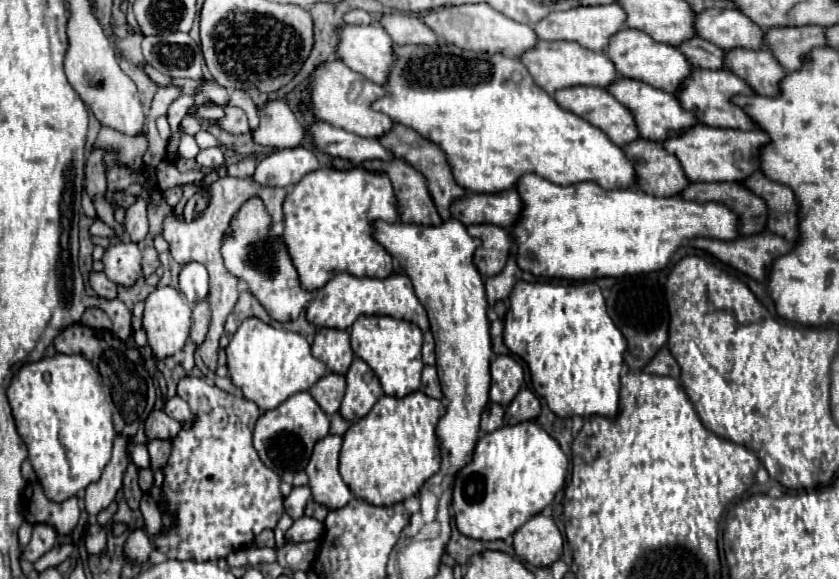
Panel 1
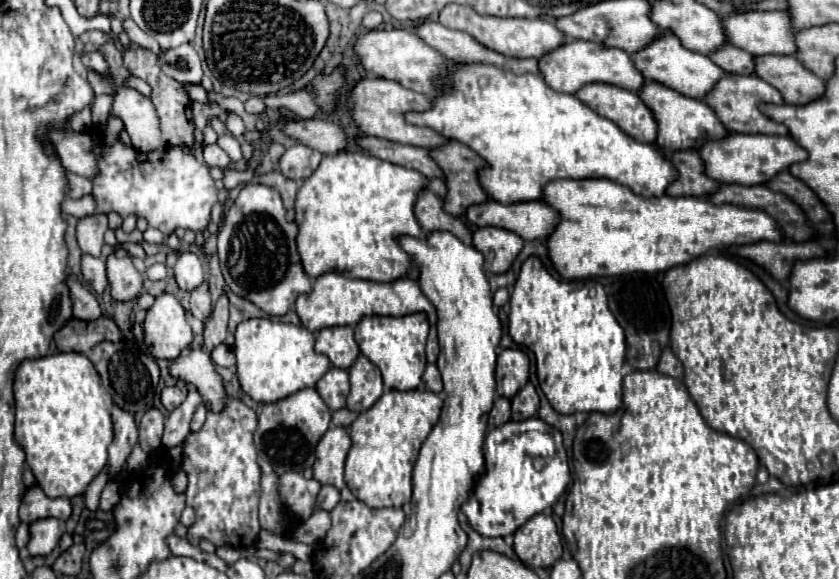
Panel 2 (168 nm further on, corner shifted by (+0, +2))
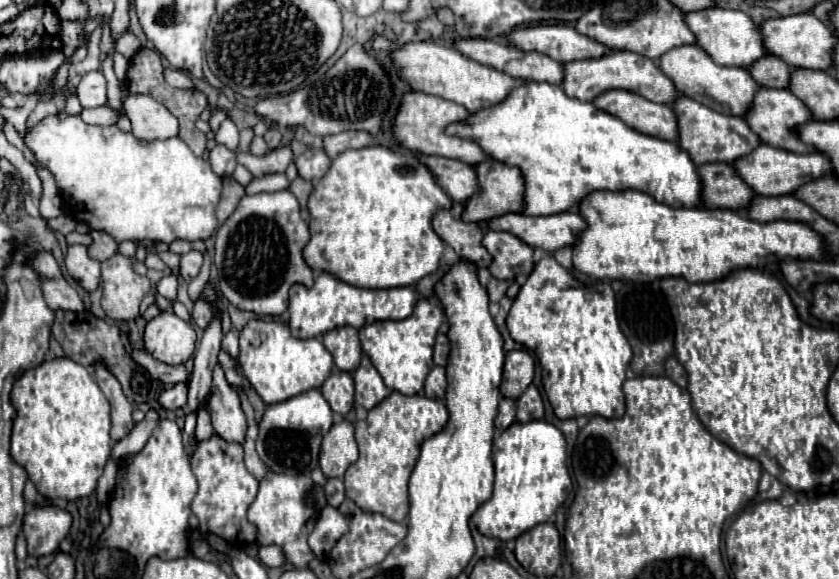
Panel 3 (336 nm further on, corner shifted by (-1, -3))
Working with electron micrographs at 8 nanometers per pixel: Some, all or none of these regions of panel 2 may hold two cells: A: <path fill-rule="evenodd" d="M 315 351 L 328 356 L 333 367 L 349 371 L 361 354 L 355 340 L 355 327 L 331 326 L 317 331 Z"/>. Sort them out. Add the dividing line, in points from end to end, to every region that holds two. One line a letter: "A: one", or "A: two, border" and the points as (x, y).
A: one

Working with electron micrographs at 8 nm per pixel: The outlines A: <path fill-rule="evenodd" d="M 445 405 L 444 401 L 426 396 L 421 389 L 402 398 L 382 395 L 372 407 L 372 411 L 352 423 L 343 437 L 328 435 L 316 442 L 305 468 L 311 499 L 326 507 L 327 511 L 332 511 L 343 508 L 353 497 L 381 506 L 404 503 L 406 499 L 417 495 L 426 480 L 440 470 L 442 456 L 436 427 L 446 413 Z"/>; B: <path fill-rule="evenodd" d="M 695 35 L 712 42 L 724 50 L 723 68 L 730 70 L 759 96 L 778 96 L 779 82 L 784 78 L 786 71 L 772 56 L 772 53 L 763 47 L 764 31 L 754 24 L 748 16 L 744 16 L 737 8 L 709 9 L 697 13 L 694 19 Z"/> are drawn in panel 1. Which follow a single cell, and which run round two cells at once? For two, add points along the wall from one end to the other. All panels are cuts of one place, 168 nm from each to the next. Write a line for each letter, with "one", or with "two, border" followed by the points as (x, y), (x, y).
A: two, border (343, 437), (338, 455), (338, 470), (341, 479), (353, 496)
B: two, border (762, 47), (760, 46), (756, 49), (733, 47), (724, 50)

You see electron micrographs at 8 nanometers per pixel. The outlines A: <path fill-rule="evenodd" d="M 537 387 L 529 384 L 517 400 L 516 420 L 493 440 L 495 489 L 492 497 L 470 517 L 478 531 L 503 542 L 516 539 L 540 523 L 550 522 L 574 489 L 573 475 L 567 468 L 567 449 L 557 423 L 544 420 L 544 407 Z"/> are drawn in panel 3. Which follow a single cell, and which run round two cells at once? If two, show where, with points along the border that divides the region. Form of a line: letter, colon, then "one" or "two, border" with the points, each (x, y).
A: two, border (516, 420), (520, 422), (534, 419), (543, 420)

